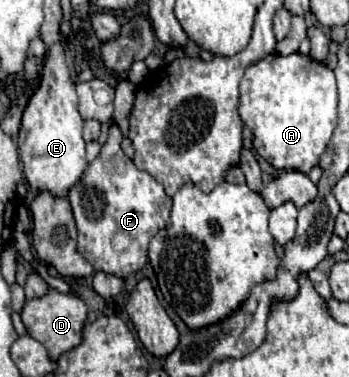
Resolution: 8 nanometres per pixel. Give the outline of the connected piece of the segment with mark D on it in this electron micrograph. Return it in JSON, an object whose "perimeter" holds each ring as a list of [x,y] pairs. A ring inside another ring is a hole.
{"perimeter":[[[50,288],[42,298],[26,300],[20,314],[28,334],[48,348],[52,360],[58,360],[64,352],[76,348],[82,342],[82,326],[86,320],[86,312],[88,312],[86,304],[76,294],[62,294]]]}

